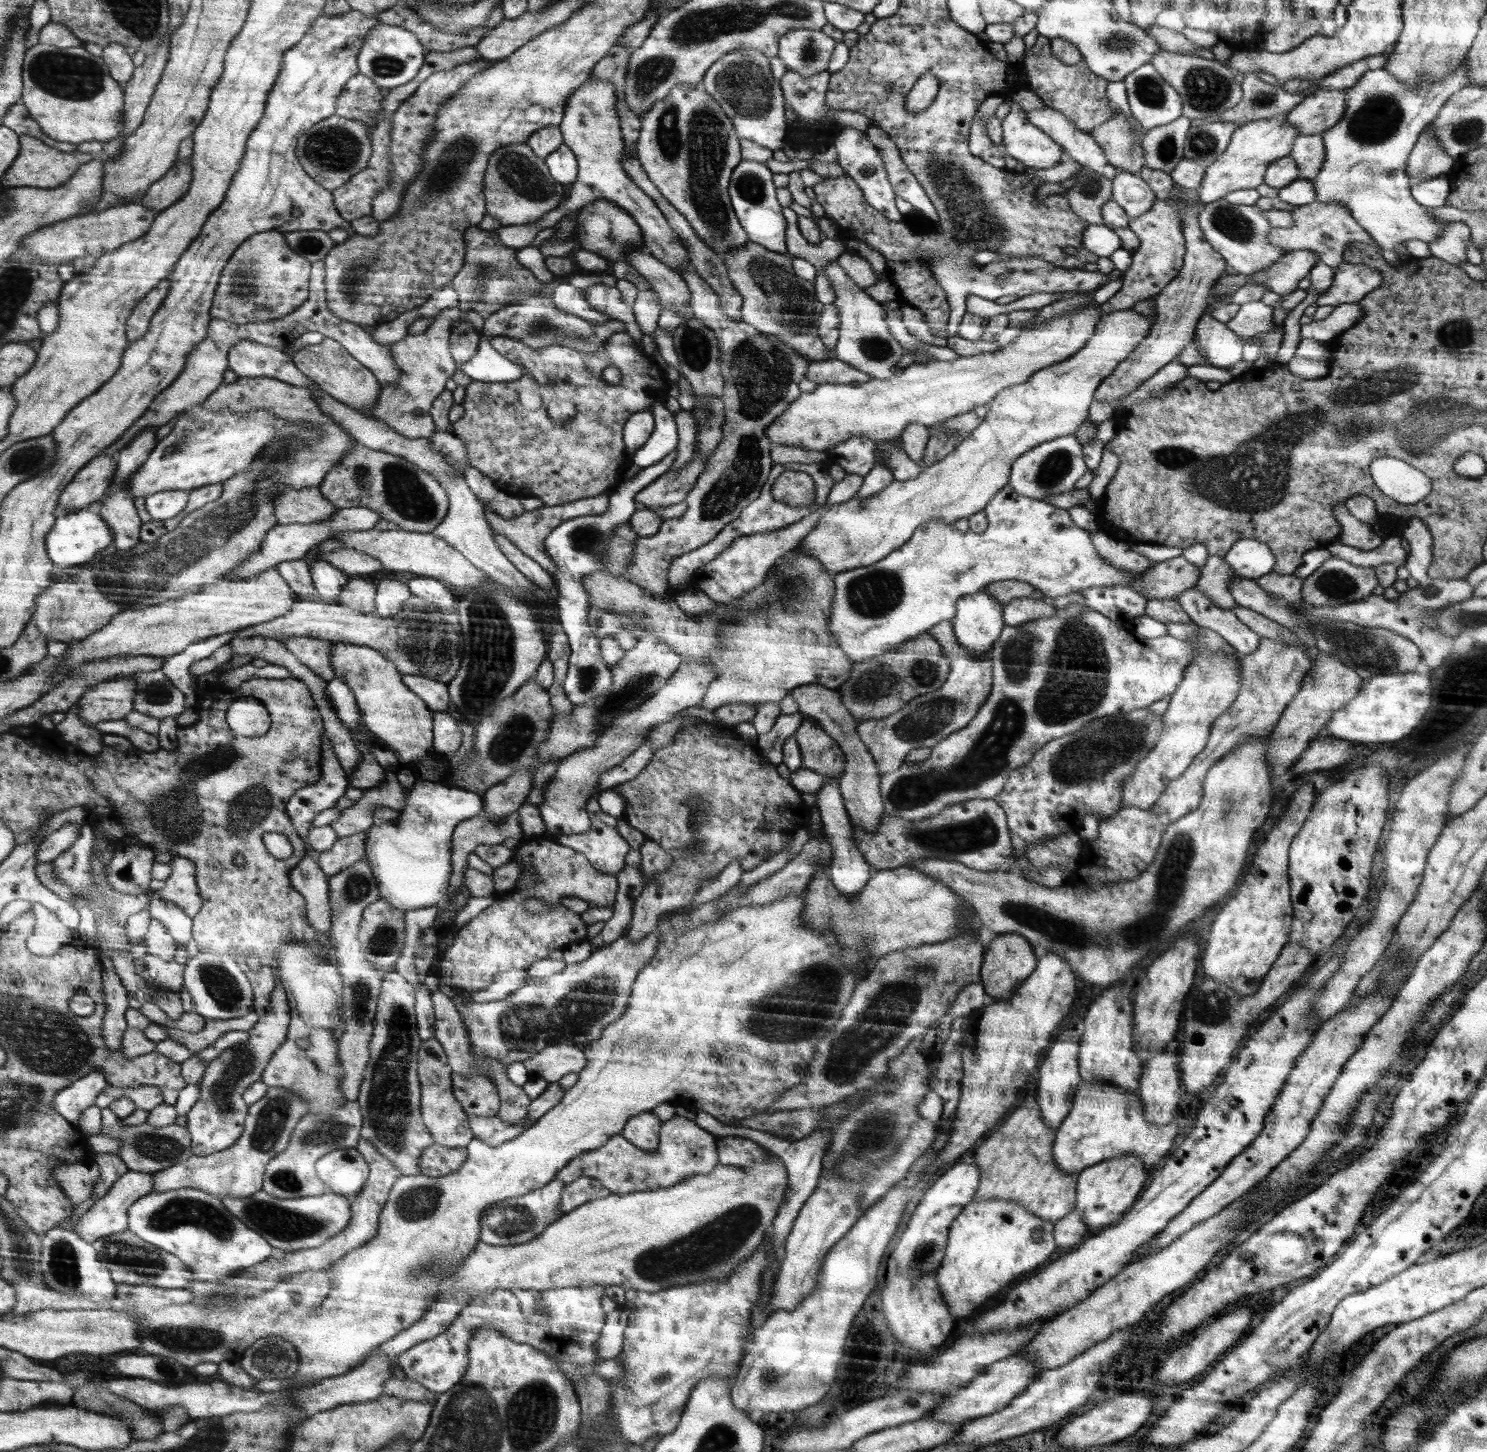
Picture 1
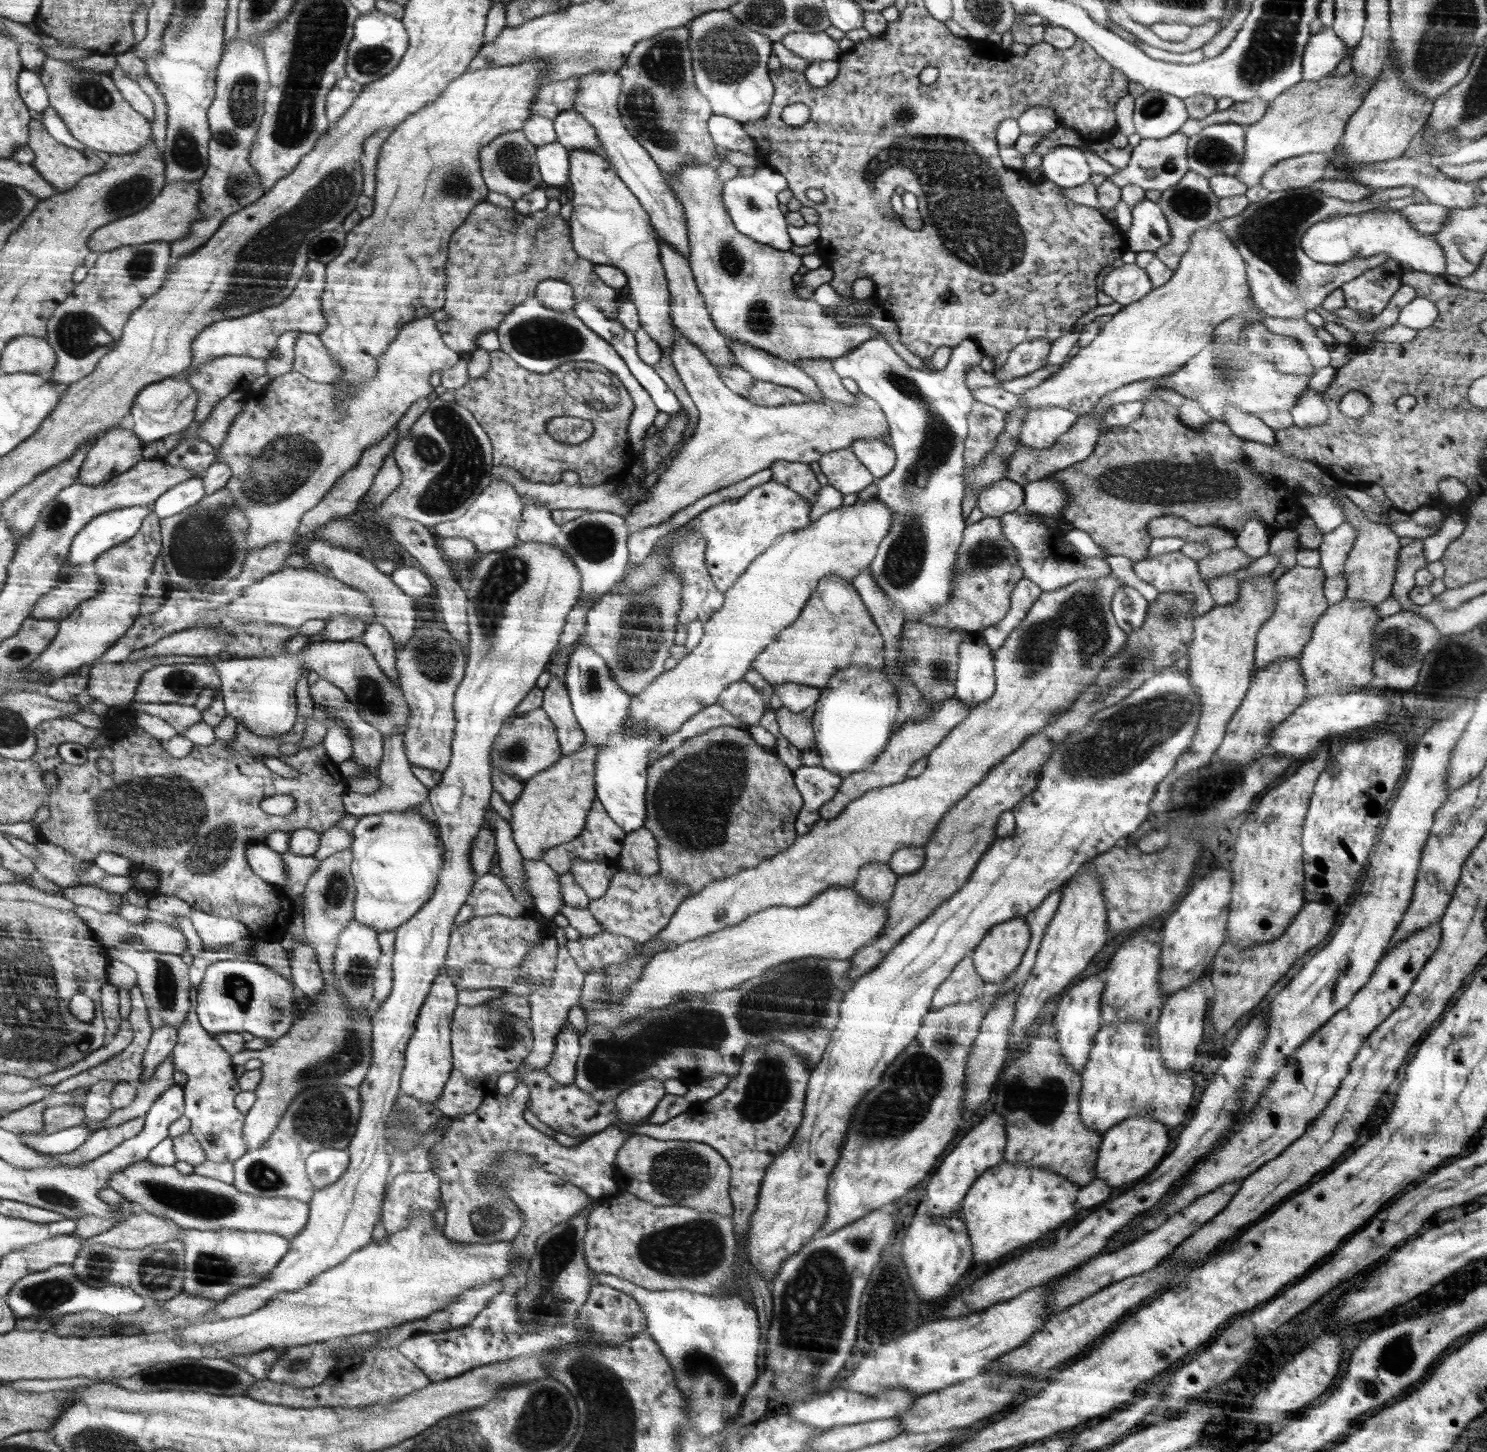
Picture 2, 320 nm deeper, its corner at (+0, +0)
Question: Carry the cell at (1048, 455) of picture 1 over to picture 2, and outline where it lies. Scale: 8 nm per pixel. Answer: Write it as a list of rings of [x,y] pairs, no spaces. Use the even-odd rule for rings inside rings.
[[[1040,407],[1030,410],[1023,420],[1020,433],[1022,445],[1042,450],[1053,445],[1079,416],[1062,407]]]

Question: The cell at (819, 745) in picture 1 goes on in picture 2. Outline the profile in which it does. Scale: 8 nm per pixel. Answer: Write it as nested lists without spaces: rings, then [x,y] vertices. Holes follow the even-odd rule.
[[[814,705],[800,713],[790,712],[783,706],[776,709],[774,716],[777,718],[778,725],[780,725],[780,733],[795,748],[806,752],[818,747],[818,742],[815,741]]]

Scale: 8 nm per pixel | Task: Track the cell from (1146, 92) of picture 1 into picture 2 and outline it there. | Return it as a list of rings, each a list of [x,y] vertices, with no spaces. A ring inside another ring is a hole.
[[[1148,88],[1135,97],[1133,123],[1142,139],[1166,138],[1178,132],[1188,119],[1185,102],[1177,96]]]

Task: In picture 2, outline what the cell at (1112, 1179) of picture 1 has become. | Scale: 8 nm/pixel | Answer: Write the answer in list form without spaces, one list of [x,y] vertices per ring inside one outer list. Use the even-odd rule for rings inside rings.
[[[1134,1115],[1126,1120],[1121,1120],[1116,1126],[1108,1129],[1102,1134],[1100,1150],[1098,1151],[1096,1165],[1096,1179],[1102,1179],[1109,1184],[1112,1189],[1112,1195],[1117,1195],[1122,1192],[1122,1186],[1126,1184],[1135,1184],[1143,1180],[1155,1166],[1166,1155],[1166,1147],[1170,1144],[1169,1133],[1161,1120],[1151,1117],[1151,1115],[1138,1116]]]

